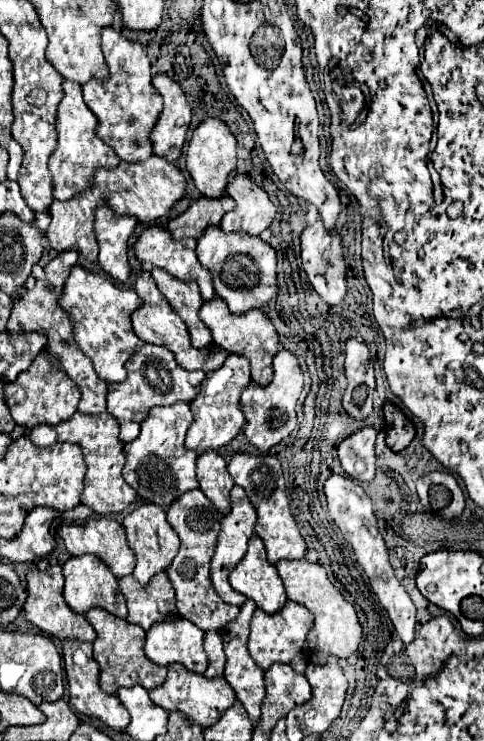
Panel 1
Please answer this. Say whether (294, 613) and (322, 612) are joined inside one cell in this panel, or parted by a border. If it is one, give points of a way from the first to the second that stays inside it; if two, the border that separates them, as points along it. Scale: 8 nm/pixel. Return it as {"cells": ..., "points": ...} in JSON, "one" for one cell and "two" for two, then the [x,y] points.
{"cells":"two","points":[[288,600],[300,603],[313,614],[313,624],[305,639],[303,653]]}

